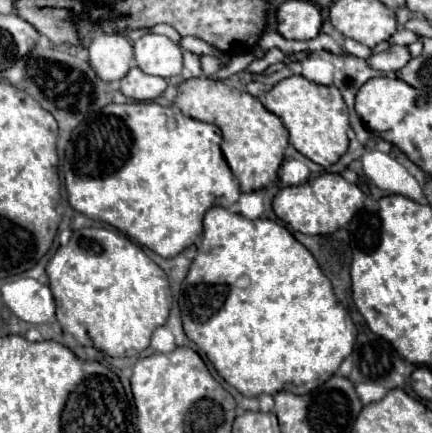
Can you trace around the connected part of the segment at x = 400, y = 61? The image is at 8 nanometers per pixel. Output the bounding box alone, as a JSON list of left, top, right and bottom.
[366,47,410,71]

